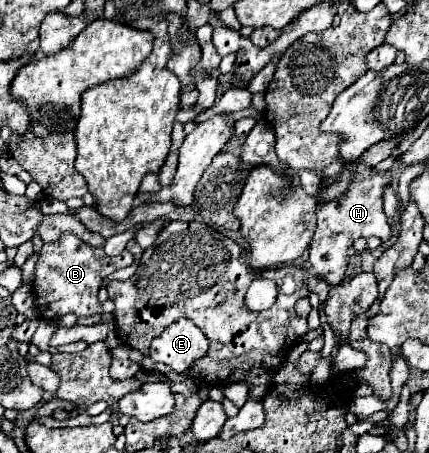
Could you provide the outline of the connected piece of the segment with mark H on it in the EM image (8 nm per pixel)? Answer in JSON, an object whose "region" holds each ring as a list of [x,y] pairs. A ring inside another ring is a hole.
{"region":[[[361,163],[357,165],[355,177],[343,195],[325,203],[317,203],[317,231],[309,247],[309,261],[315,273],[331,287],[339,285],[345,277],[345,269],[349,265],[347,249],[355,239],[379,237],[381,241],[389,241],[393,237],[393,229],[383,213],[383,191],[387,185],[391,185],[391,171],[373,171],[373,167]]]}

